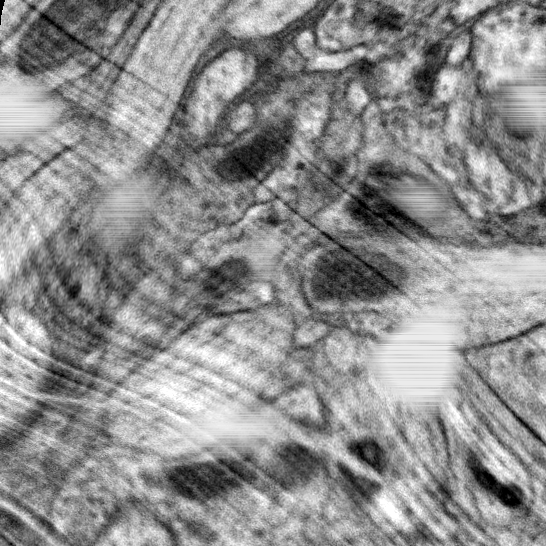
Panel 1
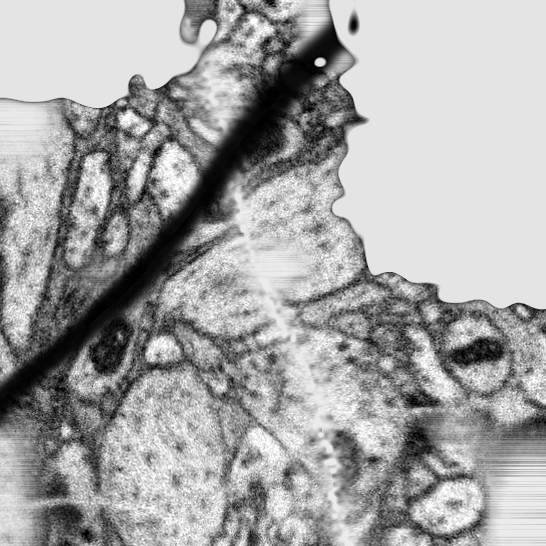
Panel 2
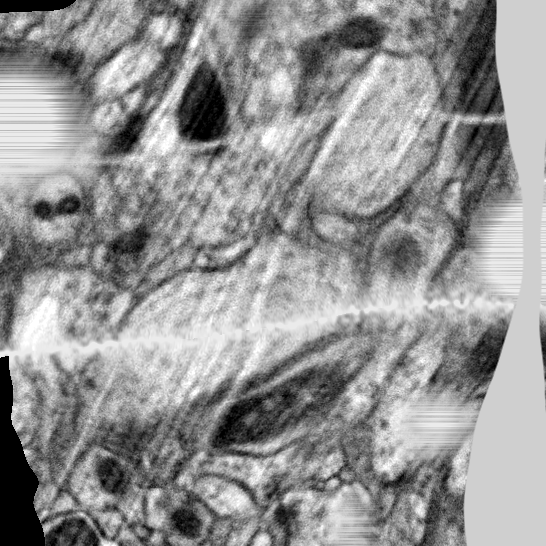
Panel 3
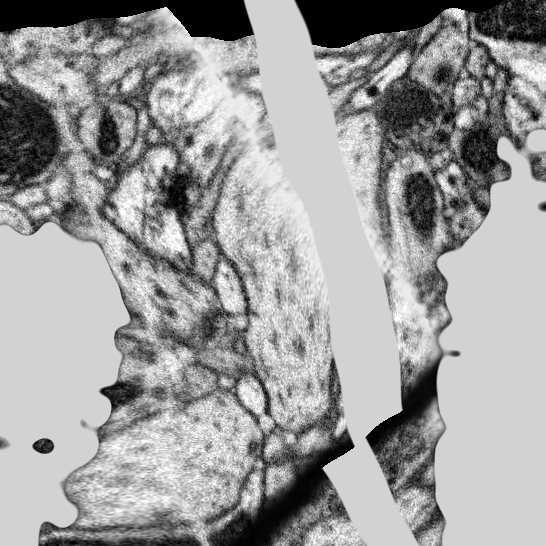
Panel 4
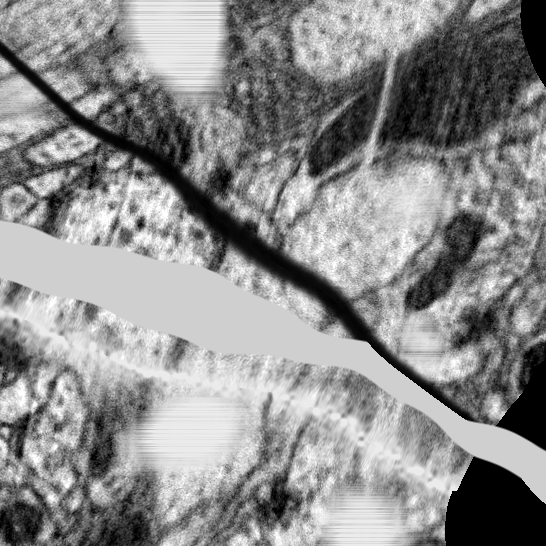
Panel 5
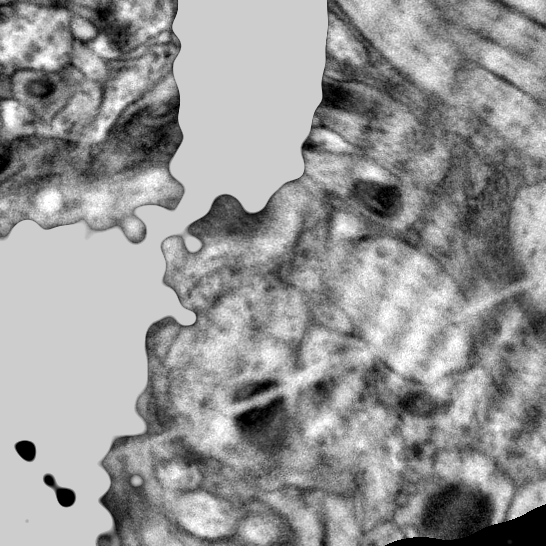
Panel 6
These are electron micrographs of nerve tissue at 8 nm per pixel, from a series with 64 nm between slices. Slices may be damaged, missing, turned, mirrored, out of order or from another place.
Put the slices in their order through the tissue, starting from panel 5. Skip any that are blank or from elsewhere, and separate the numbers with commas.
5, 4, 3, 2, 6, 1

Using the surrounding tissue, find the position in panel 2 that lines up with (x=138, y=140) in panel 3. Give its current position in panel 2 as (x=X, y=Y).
(x=403, y=433)

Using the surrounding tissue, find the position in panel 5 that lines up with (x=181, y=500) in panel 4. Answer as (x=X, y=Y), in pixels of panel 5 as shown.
(x=365, y=193)

